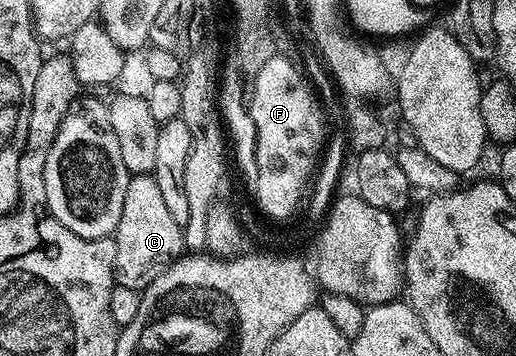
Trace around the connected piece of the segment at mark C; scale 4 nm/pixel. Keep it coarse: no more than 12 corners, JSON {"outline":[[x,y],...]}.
{"outline":[[154,175],[131,176],[115,282],[142,293],[184,255]]}

